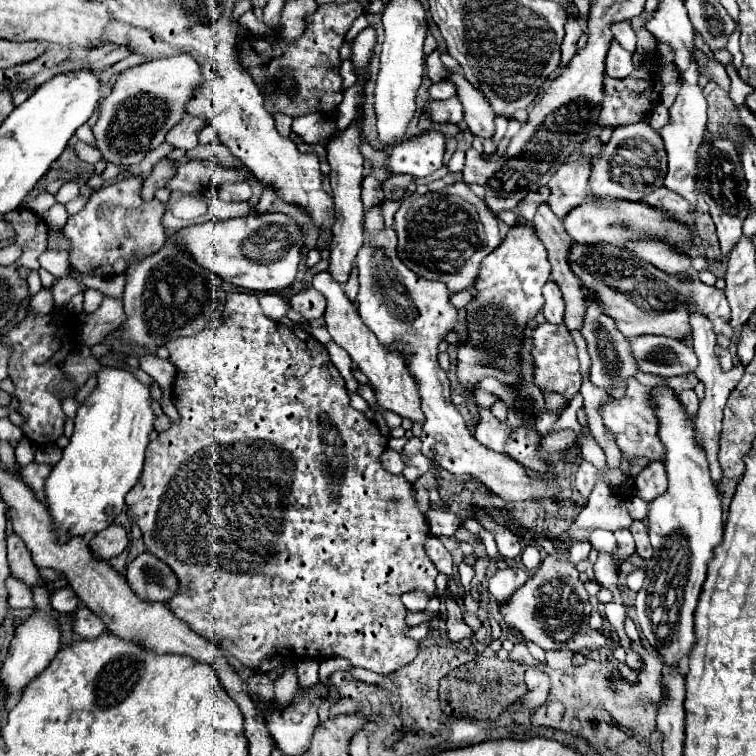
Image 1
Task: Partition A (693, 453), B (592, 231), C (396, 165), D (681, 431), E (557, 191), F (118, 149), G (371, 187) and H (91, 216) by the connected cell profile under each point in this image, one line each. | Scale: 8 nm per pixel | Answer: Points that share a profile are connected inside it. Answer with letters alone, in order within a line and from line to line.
A D
B
C
E
F
G
H

